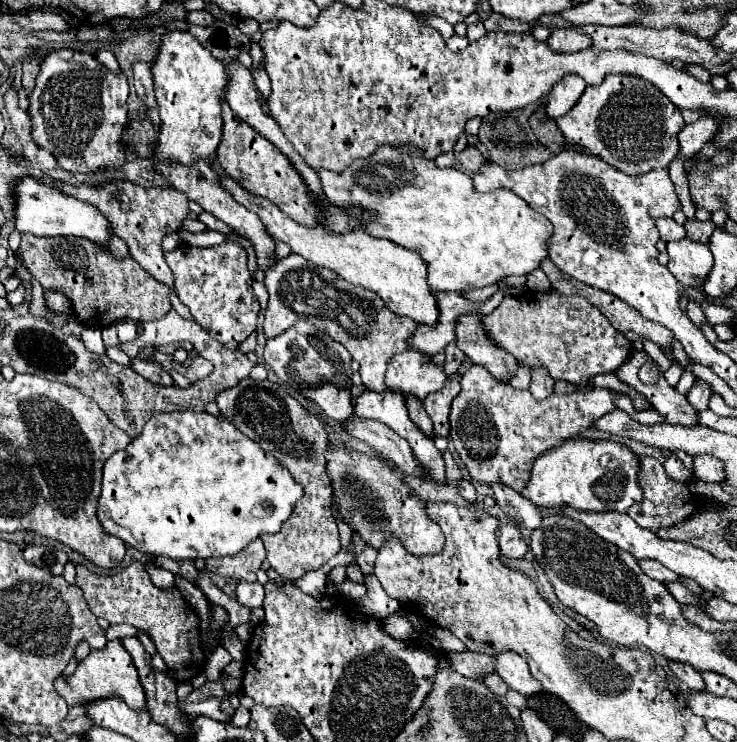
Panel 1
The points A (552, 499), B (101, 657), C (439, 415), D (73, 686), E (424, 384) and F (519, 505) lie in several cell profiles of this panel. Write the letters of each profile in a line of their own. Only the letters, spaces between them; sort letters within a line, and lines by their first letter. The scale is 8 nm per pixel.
A
B D
C
E
F

